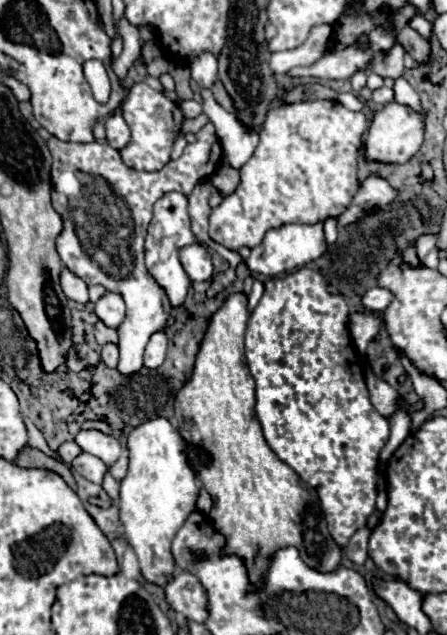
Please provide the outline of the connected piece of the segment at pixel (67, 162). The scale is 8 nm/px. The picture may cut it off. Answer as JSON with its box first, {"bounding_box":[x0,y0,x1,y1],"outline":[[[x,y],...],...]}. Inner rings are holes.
{"bounding_box":[48,122,222,374],"outline":[[[206,122],[196,132],[196,142],[188,144],[178,160],[170,160],[158,172],[134,172],[122,162],[118,150],[110,148],[106,142],[76,144],[62,142],[52,136],[48,140],[48,148],[54,158],[52,176],[62,172],[88,174],[84,178],[80,196],[66,196],[58,190],[52,190],[54,210],[64,222],[64,228],[56,240],[58,254],[64,266],[80,276],[88,286],[102,284],[106,290],[122,294],[126,302],[126,320],[118,326],[118,370],[122,374],[134,374],[142,368],[142,354],[148,338],[156,330],[164,328],[164,322],[172,312],[168,296],[144,268],[144,238],[152,218],[152,206],[158,198],[162,198],[162,194],[168,192],[180,192],[188,196],[200,180],[218,170],[222,164],[222,146],[214,124]]]}

